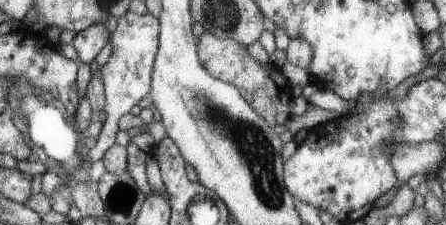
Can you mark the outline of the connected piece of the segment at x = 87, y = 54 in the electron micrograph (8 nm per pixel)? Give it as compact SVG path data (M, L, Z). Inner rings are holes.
M105 22L94 23L77 32L73 39L73 47L77 50L78 60L88 64L95 60L101 49L109 43L110 36Z

